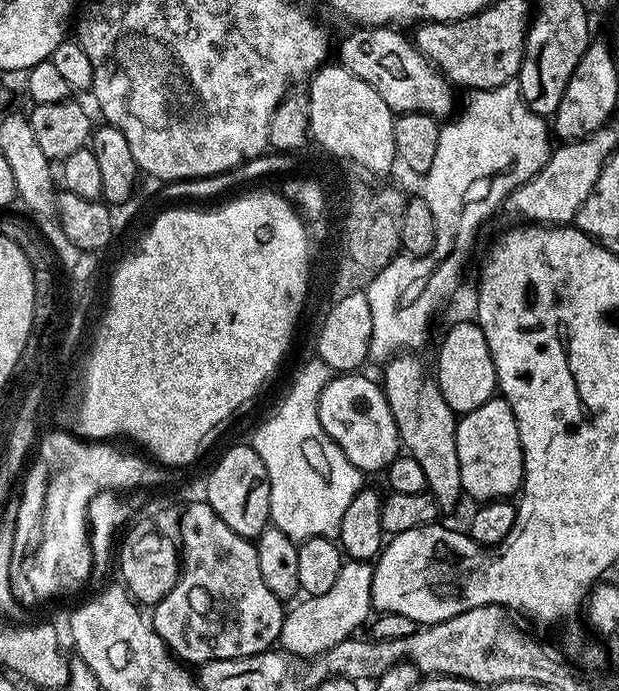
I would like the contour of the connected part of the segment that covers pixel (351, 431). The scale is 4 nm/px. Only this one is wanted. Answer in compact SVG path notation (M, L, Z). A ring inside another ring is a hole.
M336 374L332 381L320 390L320 421L330 438L354 462L359 472L383 473L396 457L401 455L402 445L394 414L379 383L367 380L361 374Z

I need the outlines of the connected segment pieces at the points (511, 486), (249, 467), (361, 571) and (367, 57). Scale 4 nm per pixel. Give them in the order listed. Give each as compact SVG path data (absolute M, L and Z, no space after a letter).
M502 398L487 400L478 410L459 417L456 425L458 466L462 470L465 493L481 496L487 502L493 498L512 498L524 483L524 451L514 414Z
M247 443L236 444L216 465L212 468L212 473L208 476L208 500L206 504L211 511L218 514L218 518L222 518L222 522L226 522L226 526L230 526L230 530L234 530L234 534L255 538L261 536L264 529L270 524L270 478L266 474L266 466L262 462L262 458L258 458L258 454Z
M348 560L342 566L342 570L338 570L338 579L334 582L334 586L330 586L330 590L326 590L326 594L318 594L317 596L301 599L299 603L292 606L297 606L297 608L289 607L284 617L284 625L280 631L279 647L287 652L289 656L311 658L313 656L321 656L326 650L338 646L338 642L347 640L353 634L359 633L356 631L364 623L364 627L369 623L370 617L374 612L372 606L373 569L373 565L367 560Z
M356 26L351 30L353 32L340 44L339 63L358 78L362 78L362 82L374 86L374 90L378 90L382 102L390 106L392 113L421 112L437 118L448 118L453 115L457 104L456 96L452 93L452 81L447 80L440 70L416 49L415 43L409 37L407 40L400 33L403 31L392 26Z

